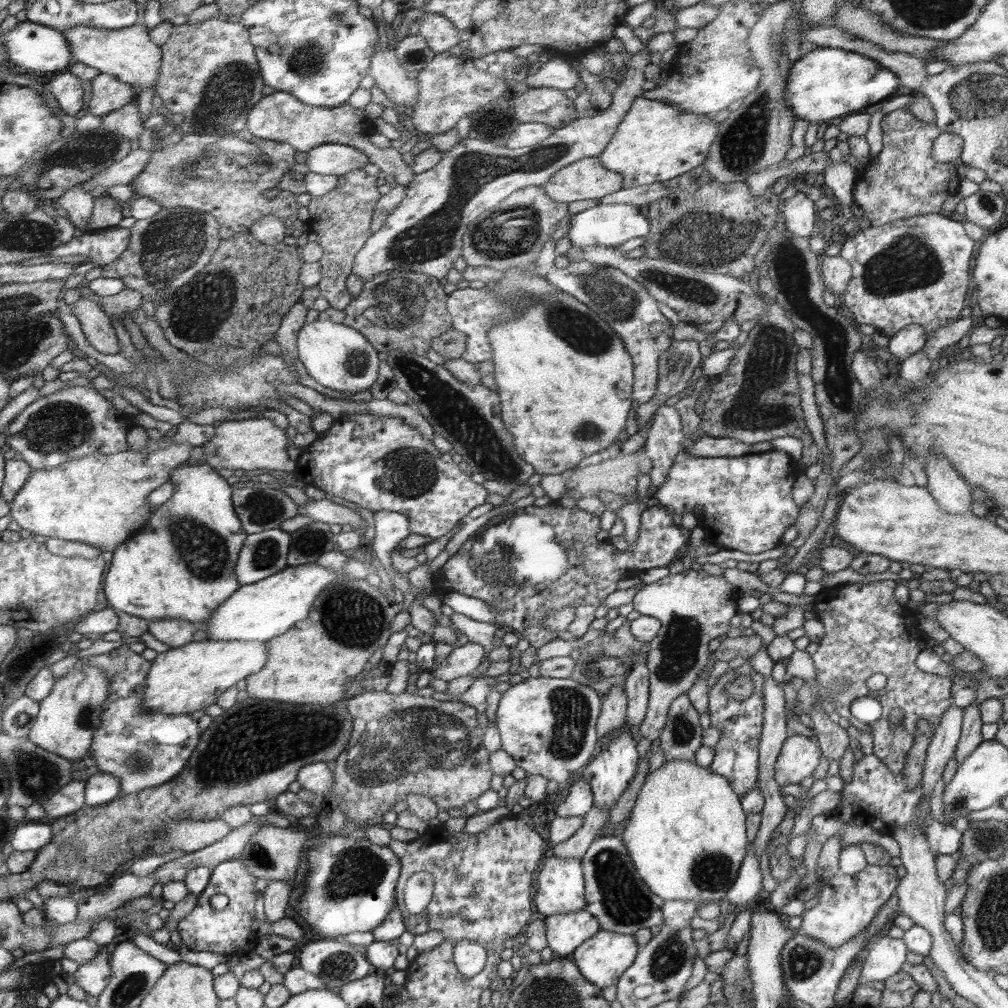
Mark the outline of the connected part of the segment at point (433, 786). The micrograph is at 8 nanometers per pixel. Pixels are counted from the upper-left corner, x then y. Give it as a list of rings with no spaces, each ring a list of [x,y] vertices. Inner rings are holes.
[[[364,691],[353,694],[354,698],[348,700],[348,710],[352,710],[354,714],[354,726],[356,730],[352,730],[352,742],[348,744],[348,748],[344,754],[342,754],[336,764],[332,762],[332,773],[334,773],[334,788],[328,792],[329,794],[341,795],[343,802],[342,805],[346,817],[348,816],[348,822],[346,826],[350,828],[362,828],[367,826],[374,826],[375,829],[380,827],[382,821],[382,813],[388,809],[392,809],[397,801],[406,801],[406,797],[410,793],[420,794],[430,797],[437,805],[439,809],[449,810],[452,807],[463,809],[467,802],[477,800],[478,796],[486,790],[490,790],[490,778],[492,778],[492,770],[490,766],[490,752],[486,747],[482,746],[482,728],[480,728],[480,722],[476,720],[476,708],[474,706],[468,706],[466,703],[460,702],[440,702],[434,700],[434,698],[422,698],[417,694],[409,694],[404,692],[403,694],[390,694],[390,692],[384,691]]]

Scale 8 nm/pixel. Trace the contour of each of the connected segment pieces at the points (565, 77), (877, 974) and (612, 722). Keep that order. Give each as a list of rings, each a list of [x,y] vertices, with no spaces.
[[[553,56],[546,63],[540,63],[524,78],[523,83],[531,88],[556,88],[565,91],[574,88],[579,79],[578,70],[572,68],[569,60]]]
[[[889,935],[878,938],[861,961],[862,970],[858,985],[872,986],[875,980],[886,981],[893,974],[899,973],[903,970],[902,964],[906,962],[906,954],[908,950],[903,938],[892,938]]]
[[[615,686],[610,693],[601,698],[600,718],[597,718],[598,736],[606,736],[622,728],[627,714],[627,695],[624,686]]]

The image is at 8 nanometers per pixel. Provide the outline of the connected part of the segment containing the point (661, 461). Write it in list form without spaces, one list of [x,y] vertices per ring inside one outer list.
[[[666,403],[658,405],[653,417],[644,446],[647,458],[653,463],[648,472],[652,489],[666,481],[668,469],[672,468],[676,456],[685,450],[684,444],[689,442],[688,436],[682,431],[680,414],[674,406],[667,406]]]

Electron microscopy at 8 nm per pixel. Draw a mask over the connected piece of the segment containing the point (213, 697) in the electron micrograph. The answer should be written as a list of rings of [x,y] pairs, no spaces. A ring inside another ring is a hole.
[[[192,641],[189,645],[172,647],[167,652],[156,654],[151,662],[151,670],[147,675],[142,692],[142,703],[145,711],[156,714],[191,714],[196,710],[205,710],[219,701],[228,688],[236,686],[242,679],[247,679],[263,669],[267,660],[267,646],[262,642],[243,641]]]

